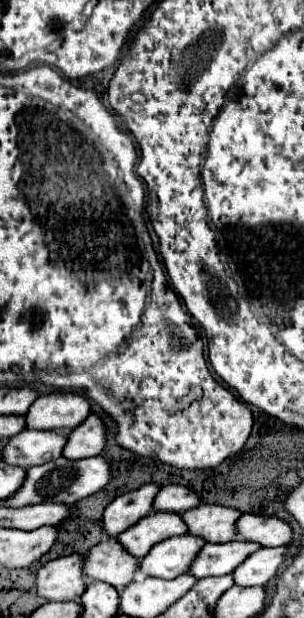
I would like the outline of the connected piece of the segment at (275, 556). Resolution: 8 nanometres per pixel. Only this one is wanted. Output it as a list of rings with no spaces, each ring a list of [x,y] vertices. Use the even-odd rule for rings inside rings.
[[[284,546],[256,550],[236,568],[236,572],[232,572],[234,584],[242,588],[264,586],[268,580],[276,576],[280,564],[284,562],[284,554],[286,554]]]

